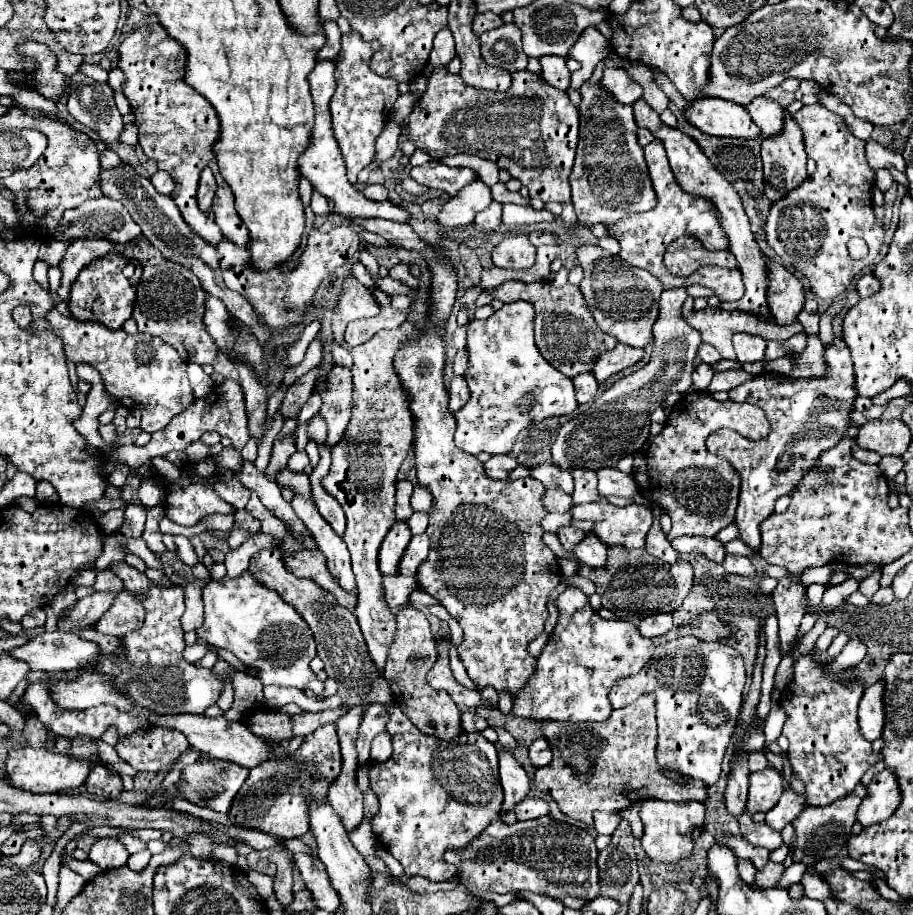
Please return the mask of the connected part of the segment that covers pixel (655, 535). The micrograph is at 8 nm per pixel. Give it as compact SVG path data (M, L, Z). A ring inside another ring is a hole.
M653 505L653 527L651 531L647 533L647 539L645 539L645 547L647 547L647 553L651 553L653 557L673 565L677 559L679 559L679 553L671 547L671 543L667 541L665 533L661 531L661 525L659 525L659 517L663 515L665 511L659 509L657 505Z

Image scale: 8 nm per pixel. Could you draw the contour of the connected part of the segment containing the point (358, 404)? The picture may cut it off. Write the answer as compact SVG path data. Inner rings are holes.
M349 273L343 281L343 291L333 311L333 335L335 341L339 345L345 345L353 357L353 369L351 369L353 409L343 439L333 447L331 469L329 475L321 479L321 485L339 501L339 505L347 515L347 531L343 535L343 541L349 547L353 573L359 589L355 617L365 637L369 655L375 667L379 669L379 673L383 675L383 667L387 663L387 651L391 647L391 639L395 639L397 621L385 603L383 575L379 571L377 555L387 531L395 523L397 473L413 445L413 433L415 433L415 417L411 415L411 407L409 407L411 395L403 389L393 361L401 343L409 339L419 339L421 331L417 329L415 323L405 321L397 329L383 329L375 333L363 345L349 347L343 339L347 323L361 317L373 317L373 315L377 315L377 301L373 293Z

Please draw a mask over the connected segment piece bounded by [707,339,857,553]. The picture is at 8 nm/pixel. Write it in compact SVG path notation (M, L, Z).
M835 339L835 343L825 349L825 363L827 375L823 379L811 377L777 383L773 377L757 377L729 391L731 401L751 403L765 411L771 423L771 433L761 441L749 441L735 431L715 431L707 439L707 449L725 457L741 475L741 497L735 525L739 527L739 539L755 553L761 547L759 523L773 513L775 499L791 495L799 479L815 465L821 451L833 447L847 431L857 389L851 353L845 341Z

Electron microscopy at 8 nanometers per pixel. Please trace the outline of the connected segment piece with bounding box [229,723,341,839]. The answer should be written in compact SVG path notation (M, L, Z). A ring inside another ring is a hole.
M327 723L305 737L295 753L285 757L271 757L249 771L247 781L235 795L229 817L233 823L243 827L257 827L263 833L277 835L283 839L303 837L309 827L309 807L311 803L321 805L331 783L341 771L341 753L335 725Z

